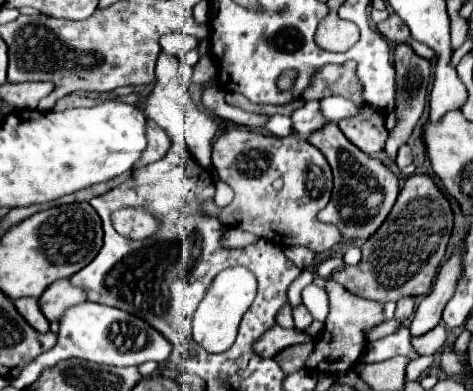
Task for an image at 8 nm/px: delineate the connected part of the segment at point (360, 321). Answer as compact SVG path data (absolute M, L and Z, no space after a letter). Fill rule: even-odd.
M333 279L327 281L325 289L329 293L331 311L325 321L321 339L315 343L315 351L313 351L313 357L309 359L307 367L313 371L323 371L323 373L345 373L355 365L355 361L363 353L363 347L367 343L365 331L383 321L383 307L375 305L375 301L355 297L353 293L349 293L343 285L339 285Z

